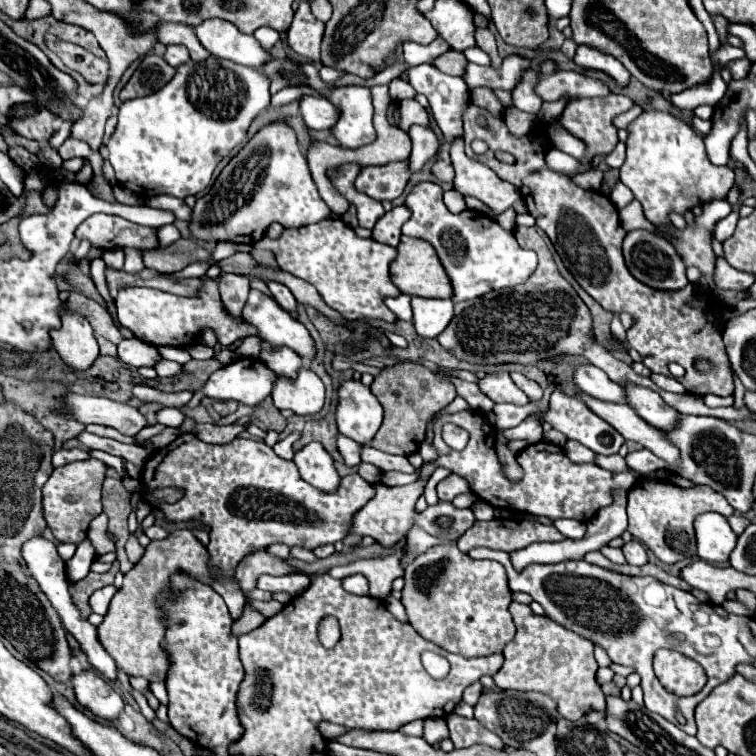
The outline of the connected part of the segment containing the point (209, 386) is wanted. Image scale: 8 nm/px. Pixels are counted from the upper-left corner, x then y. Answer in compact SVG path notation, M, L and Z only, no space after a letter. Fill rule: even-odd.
M238 358L226 368L216 370L204 388L194 392L188 404L198 406L202 398L214 400L236 400L248 406L260 404L266 396L270 396L274 384L274 372L266 368L256 358Z

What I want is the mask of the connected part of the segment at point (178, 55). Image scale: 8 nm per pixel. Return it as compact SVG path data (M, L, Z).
M168 46L168 48L166 48L166 54L164 54L164 60L166 60L170 66L176 68L176 66L188 62L190 56L188 56L188 50L186 50L184 46Z

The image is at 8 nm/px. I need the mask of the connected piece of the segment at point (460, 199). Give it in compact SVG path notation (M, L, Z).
M448 190L444 192L444 204L454 212L454 214L460 214L462 210L466 210L466 202L464 202L464 196L456 190Z

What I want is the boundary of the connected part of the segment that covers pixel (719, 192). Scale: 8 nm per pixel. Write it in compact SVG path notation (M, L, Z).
M644 110L626 130L626 162L620 168L620 180L632 190L652 224L670 222L670 212L684 214L696 204L724 198L730 192L734 172L728 166L712 166L706 158L704 138L676 114Z

